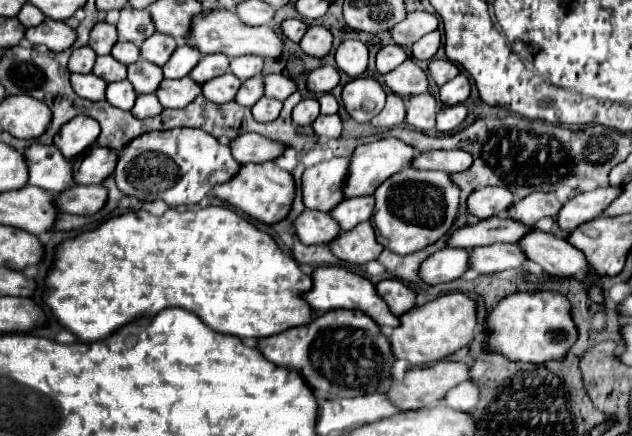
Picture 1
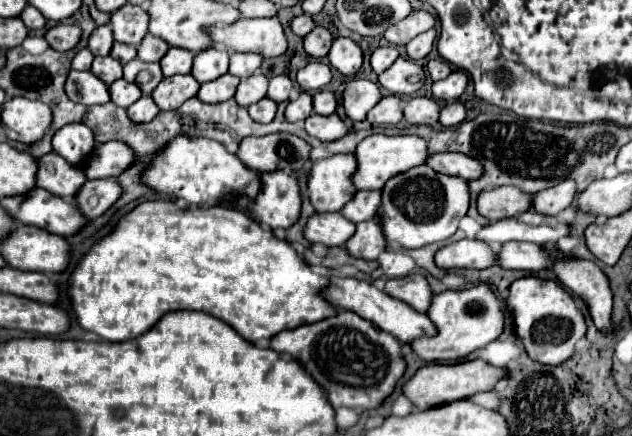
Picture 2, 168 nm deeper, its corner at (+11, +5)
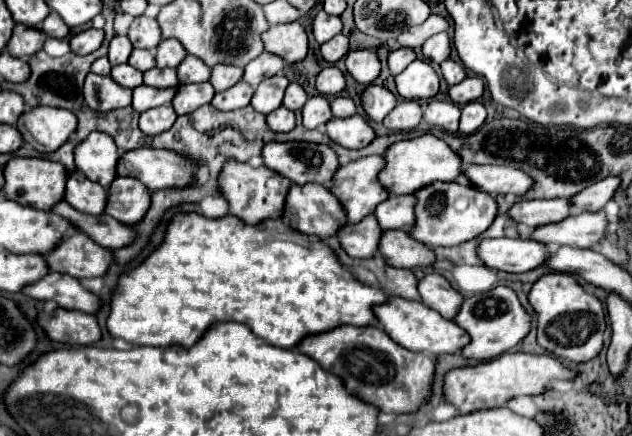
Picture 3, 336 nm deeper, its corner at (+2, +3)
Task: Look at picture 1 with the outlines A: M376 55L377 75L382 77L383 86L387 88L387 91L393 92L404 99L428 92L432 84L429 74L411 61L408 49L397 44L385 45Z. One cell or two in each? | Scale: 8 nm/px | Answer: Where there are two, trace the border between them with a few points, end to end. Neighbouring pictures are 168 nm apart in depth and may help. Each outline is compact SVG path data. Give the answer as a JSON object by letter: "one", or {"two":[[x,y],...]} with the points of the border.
{"A":{"two":[[408,56],[403,62],[382,77]]}}

